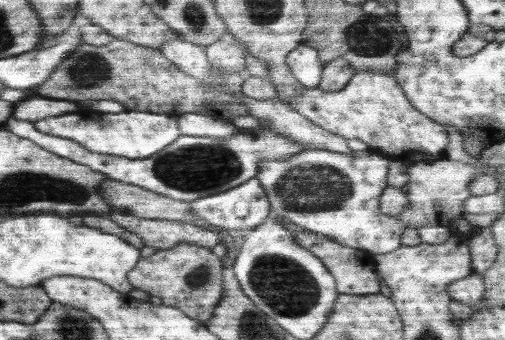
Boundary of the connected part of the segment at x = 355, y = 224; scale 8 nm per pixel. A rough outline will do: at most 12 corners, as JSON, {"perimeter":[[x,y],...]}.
{"perimeter":[[309,149],[261,163],[271,215],[376,255],[386,158]]}

